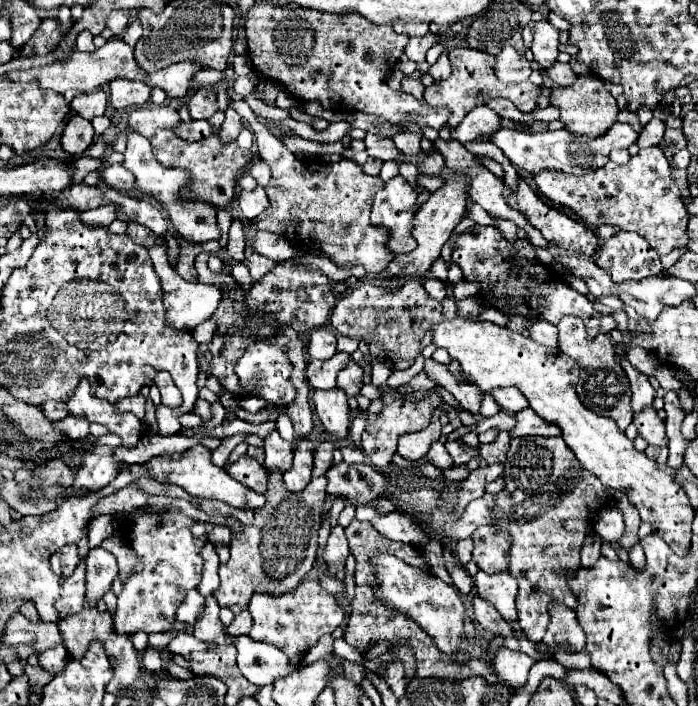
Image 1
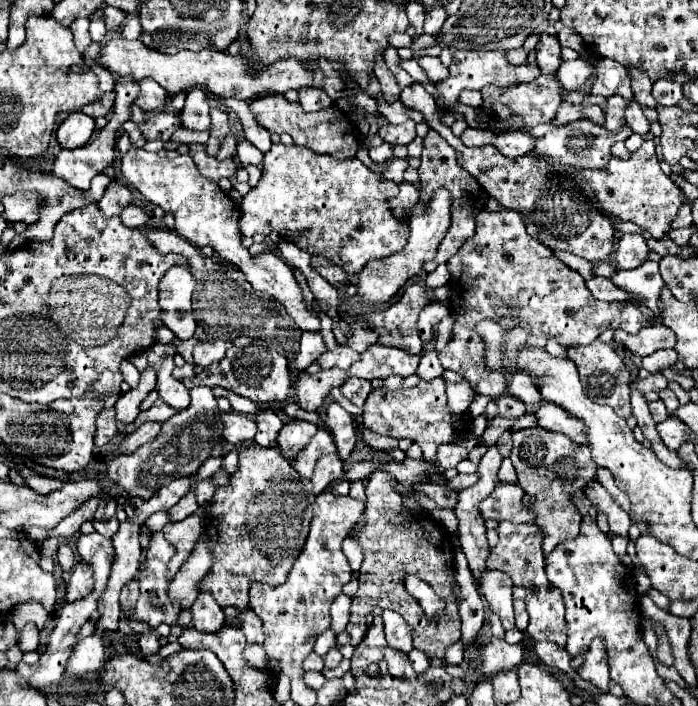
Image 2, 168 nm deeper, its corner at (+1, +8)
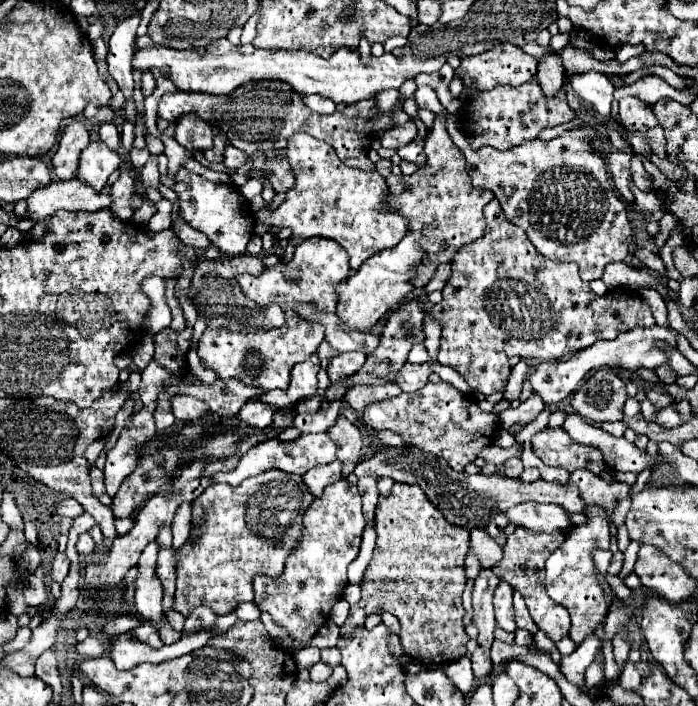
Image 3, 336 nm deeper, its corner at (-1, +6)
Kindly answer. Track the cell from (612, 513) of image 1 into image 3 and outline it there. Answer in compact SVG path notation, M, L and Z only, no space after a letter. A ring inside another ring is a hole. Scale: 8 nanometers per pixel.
M576 470L570 474L570 478L574 478L572 484L578 486L580 498L586 504L602 506L608 512L608 518L616 526L624 524L624 518L630 508L630 494L628 494L630 486L628 484L622 484L622 482L608 484L600 476L586 472L586 470Z

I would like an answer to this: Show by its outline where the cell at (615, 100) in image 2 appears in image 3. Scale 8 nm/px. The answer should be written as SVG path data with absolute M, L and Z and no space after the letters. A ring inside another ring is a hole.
M632 96L620 100L620 114L618 114L618 118L620 118L622 128L630 130L630 132L634 132L634 130L646 132L648 128L658 124L656 118L654 118L652 108L648 104L644 104L642 100L632 98Z

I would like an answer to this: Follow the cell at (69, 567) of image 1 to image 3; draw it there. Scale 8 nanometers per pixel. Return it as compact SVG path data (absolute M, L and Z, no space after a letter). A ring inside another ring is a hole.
M56 552L54 562L52 562L52 570L50 570L52 580L62 582L68 576L68 570L70 570L70 560L68 560L66 552Z

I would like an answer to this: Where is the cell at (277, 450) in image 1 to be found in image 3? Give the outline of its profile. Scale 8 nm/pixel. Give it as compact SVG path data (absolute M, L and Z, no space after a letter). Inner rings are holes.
M246 402L242 406L242 410L238 412L238 418L252 426L252 428L260 428L264 430L266 426L272 424L272 416L274 416L274 408L270 404L264 404L264 402Z

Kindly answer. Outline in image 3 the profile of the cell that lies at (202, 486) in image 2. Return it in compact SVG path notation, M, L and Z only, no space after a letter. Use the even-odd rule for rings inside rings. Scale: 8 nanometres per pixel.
M306 434L306 436L300 436L296 440L290 440L290 442L280 442L278 438L274 440L268 440L264 444L258 444L256 448L248 450L238 466L230 472L216 472L212 476L212 484L220 484L220 482L226 482L230 486L238 486L242 484L242 480L258 474L258 472L264 472L264 470L270 470L270 468L278 468L278 470L284 470L284 472L290 472L290 474L298 474L298 476L304 476L310 468L314 466L320 466L320 464L328 464L328 462L334 462L336 460L336 444L328 438L328 434Z

